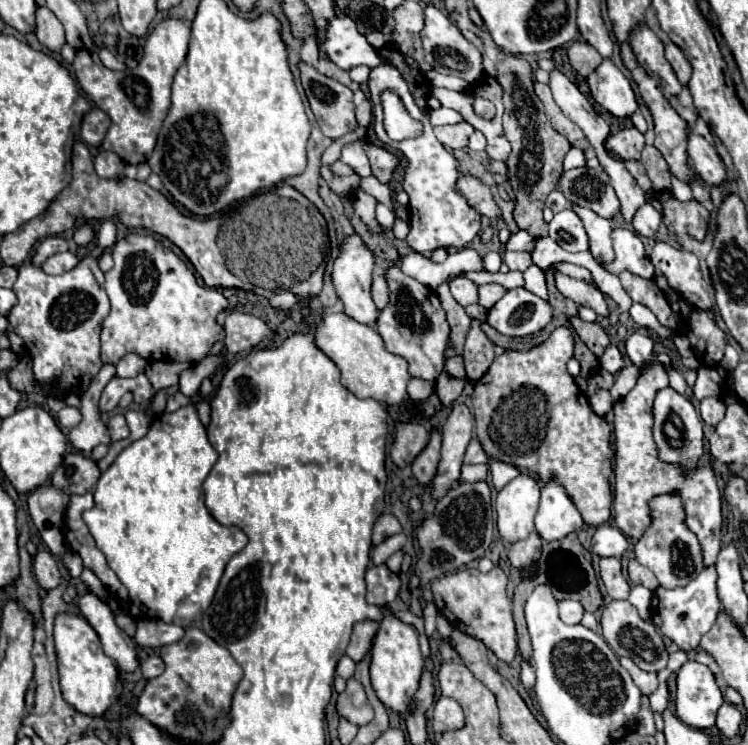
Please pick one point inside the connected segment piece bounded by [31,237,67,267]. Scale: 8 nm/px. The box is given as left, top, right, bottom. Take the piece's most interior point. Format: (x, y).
(51, 245)

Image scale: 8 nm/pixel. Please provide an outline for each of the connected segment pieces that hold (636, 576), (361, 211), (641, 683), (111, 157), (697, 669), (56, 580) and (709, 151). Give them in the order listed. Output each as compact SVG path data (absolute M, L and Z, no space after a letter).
M635 559L629 561L628 575L629 579L631 579L635 585L643 585L643 587L647 587L647 589L651 589L651 591L655 591L655 589L659 587L659 583L657 583L655 575L651 573L651 569L639 565Z
M361 189L355 193L355 197L353 197L353 207L355 207L355 213L363 219L363 223L371 229L371 231L375 231L375 233L383 233L383 229L381 229L381 225L379 225L379 221L377 221L377 217L375 217L375 207L377 207L377 199L375 197L371 197L371 195L367 195L367 193L363 193Z
M621 657L619 661L621 661L621 665L631 673L631 677L633 677L635 685L641 689L641 693L651 695L651 693L657 689L657 675L655 675L655 673L649 673L649 671L639 669L633 661L629 661L629 657Z
M99 151L99 155L95 157L95 171L101 177L119 177L123 173L125 163L113 153L113 151Z
M687 661L677 673L677 717L697 729L715 725L723 695L707 665Z
M47 551L37 553L33 571L35 571L37 583L39 583L41 589L45 589L45 591L51 591L51 589L55 589L55 587L61 583L61 571L59 571L59 565L55 563L55 559L53 559Z
M689 131L687 135L687 155L689 163L707 185L719 185L727 179L723 161L717 155L715 147L701 135L695 135L693 131Z

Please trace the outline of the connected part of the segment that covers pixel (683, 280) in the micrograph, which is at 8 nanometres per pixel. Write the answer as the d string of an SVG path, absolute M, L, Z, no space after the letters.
M659 241L653 247L651 263L655 265L657 273L667 277L669 287L677 291L687 303L697 309L713 311L713 301L709 297L707 283L701 275L699 259L695 253Z

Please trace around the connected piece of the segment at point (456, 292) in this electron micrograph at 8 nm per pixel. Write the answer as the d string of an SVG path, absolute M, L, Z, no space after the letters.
M455 277L449 281L449 287L451 287L451 293L459 305L467 307L471 303L477 303L477 287L469 279Z

